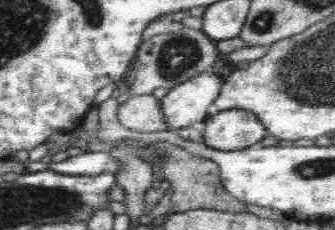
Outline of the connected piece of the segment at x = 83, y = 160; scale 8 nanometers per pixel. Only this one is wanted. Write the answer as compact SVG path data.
M90 151L49 163L49 168L60 175L97 175L104 171L115 176L118 167L119 164L108 153Z

